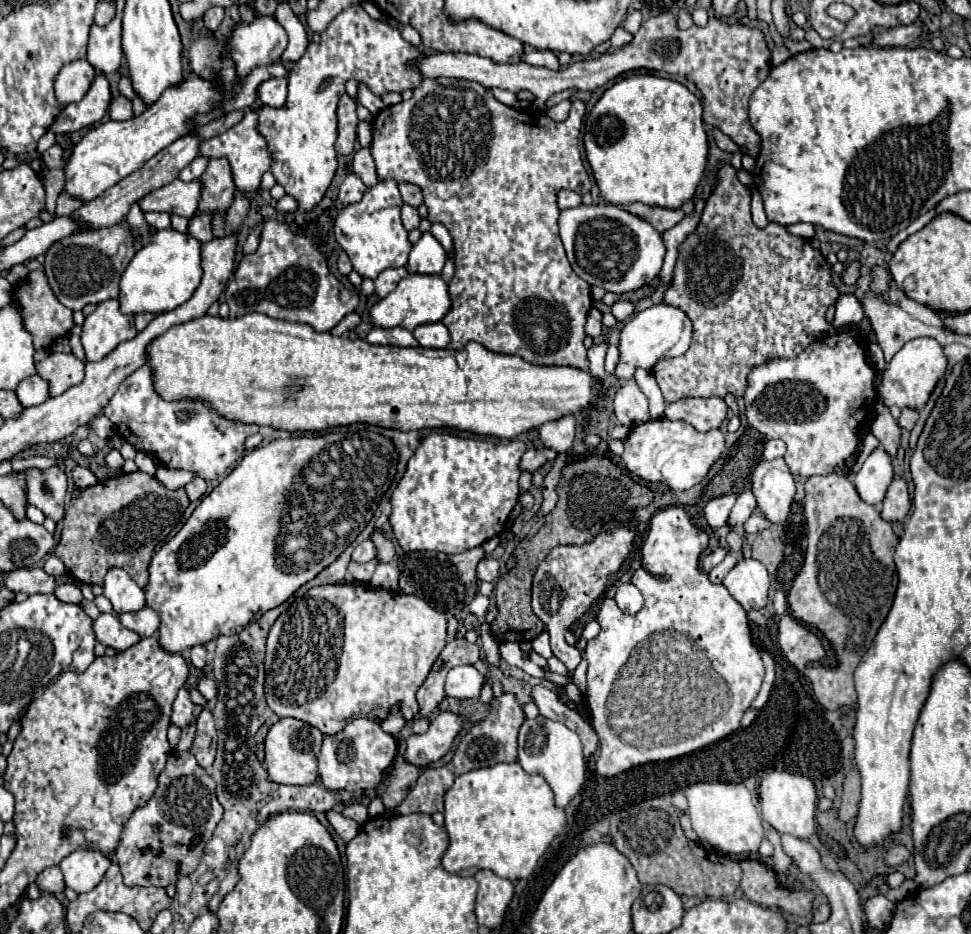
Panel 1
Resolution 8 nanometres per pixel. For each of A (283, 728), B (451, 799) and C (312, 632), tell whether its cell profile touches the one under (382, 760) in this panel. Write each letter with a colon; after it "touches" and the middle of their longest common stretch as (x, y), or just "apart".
A: touches (317, 756)
B: apart
C: touches (352, 720)

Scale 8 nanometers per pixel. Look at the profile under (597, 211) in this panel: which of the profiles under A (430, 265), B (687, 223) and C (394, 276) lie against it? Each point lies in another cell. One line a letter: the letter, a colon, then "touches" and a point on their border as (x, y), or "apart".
A: apart
B: touches (664, 254)
C: apart

